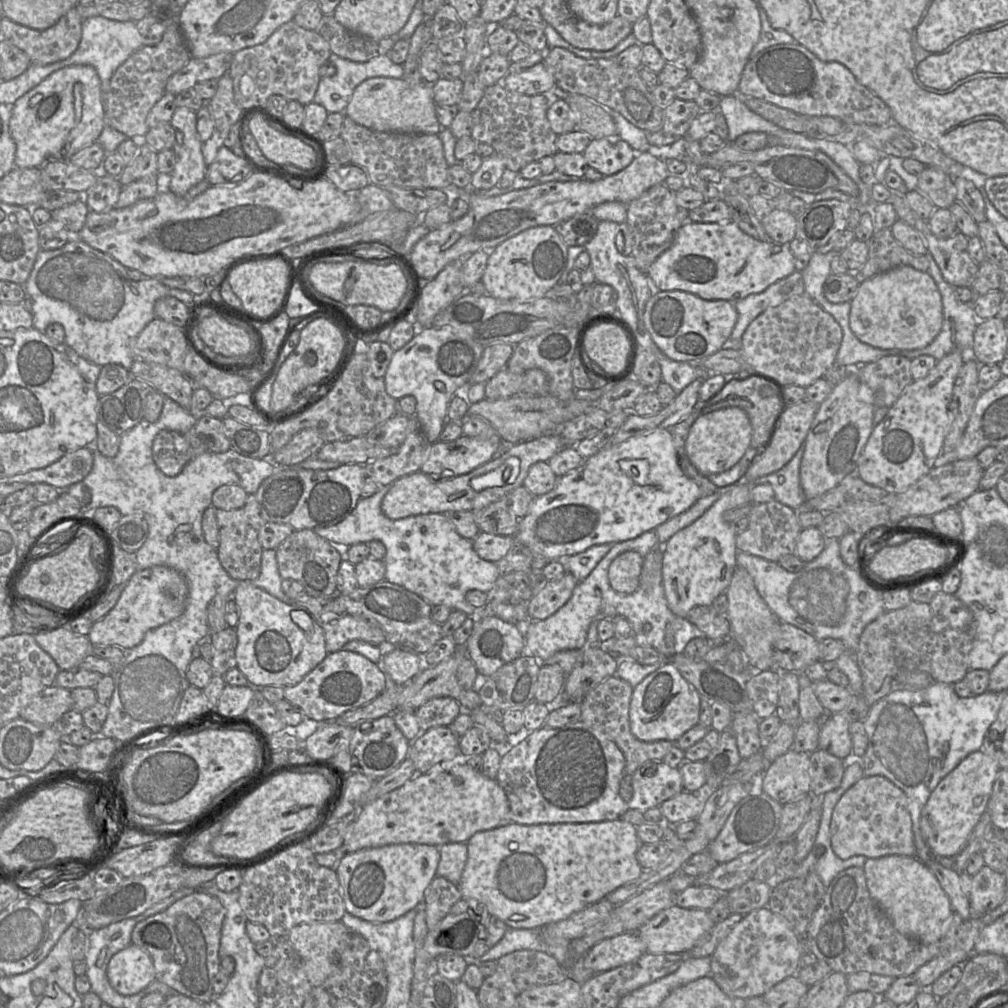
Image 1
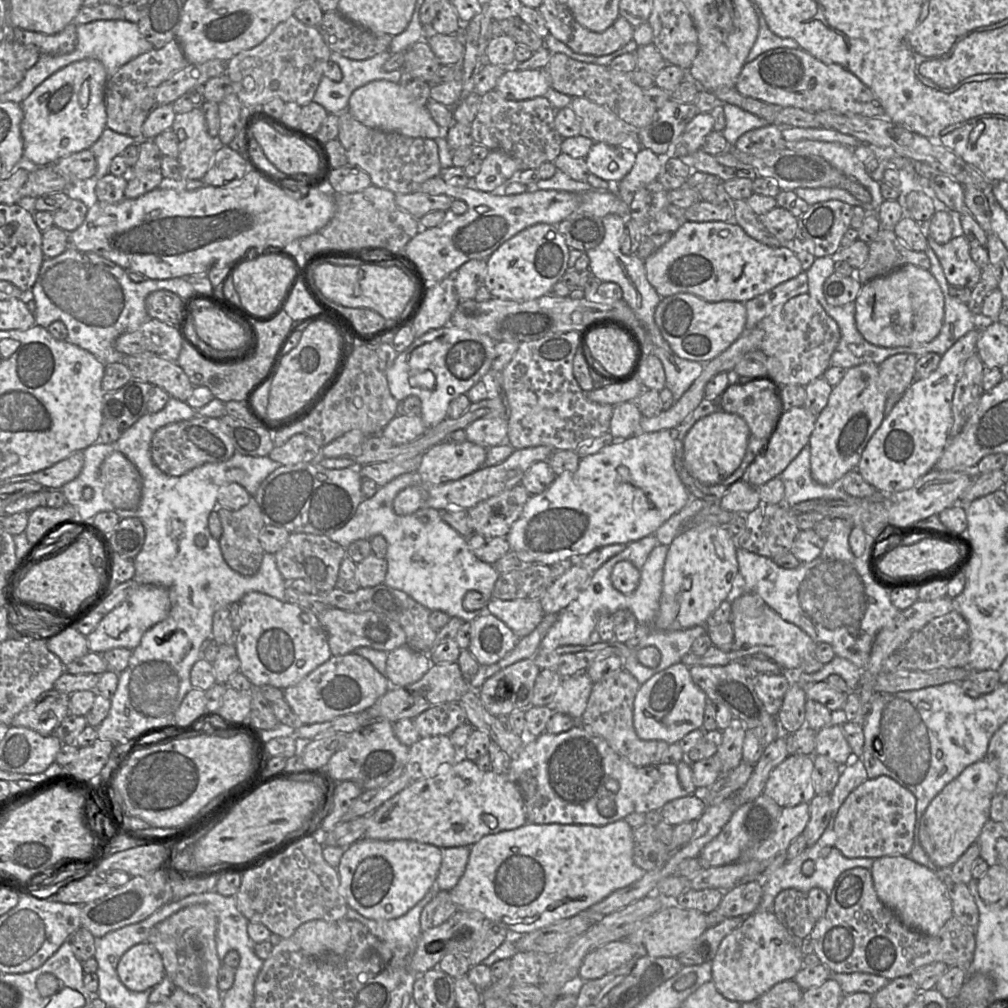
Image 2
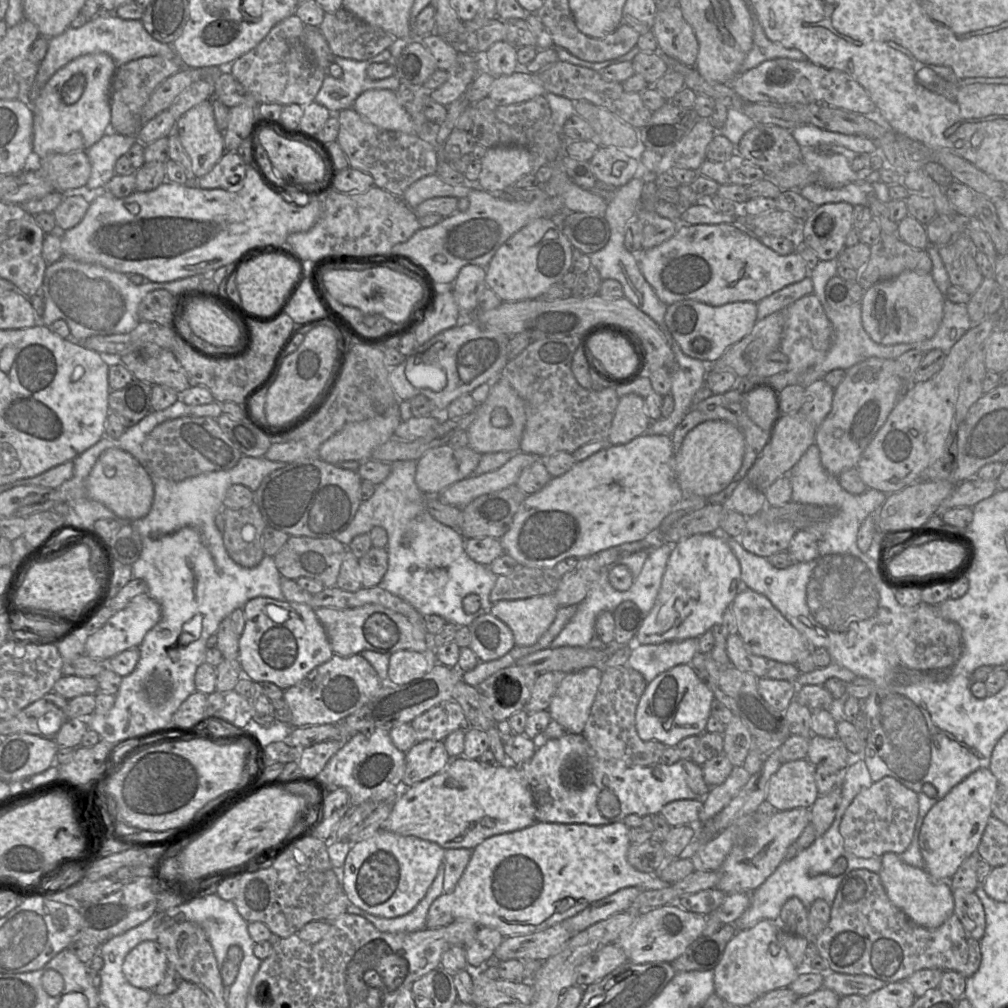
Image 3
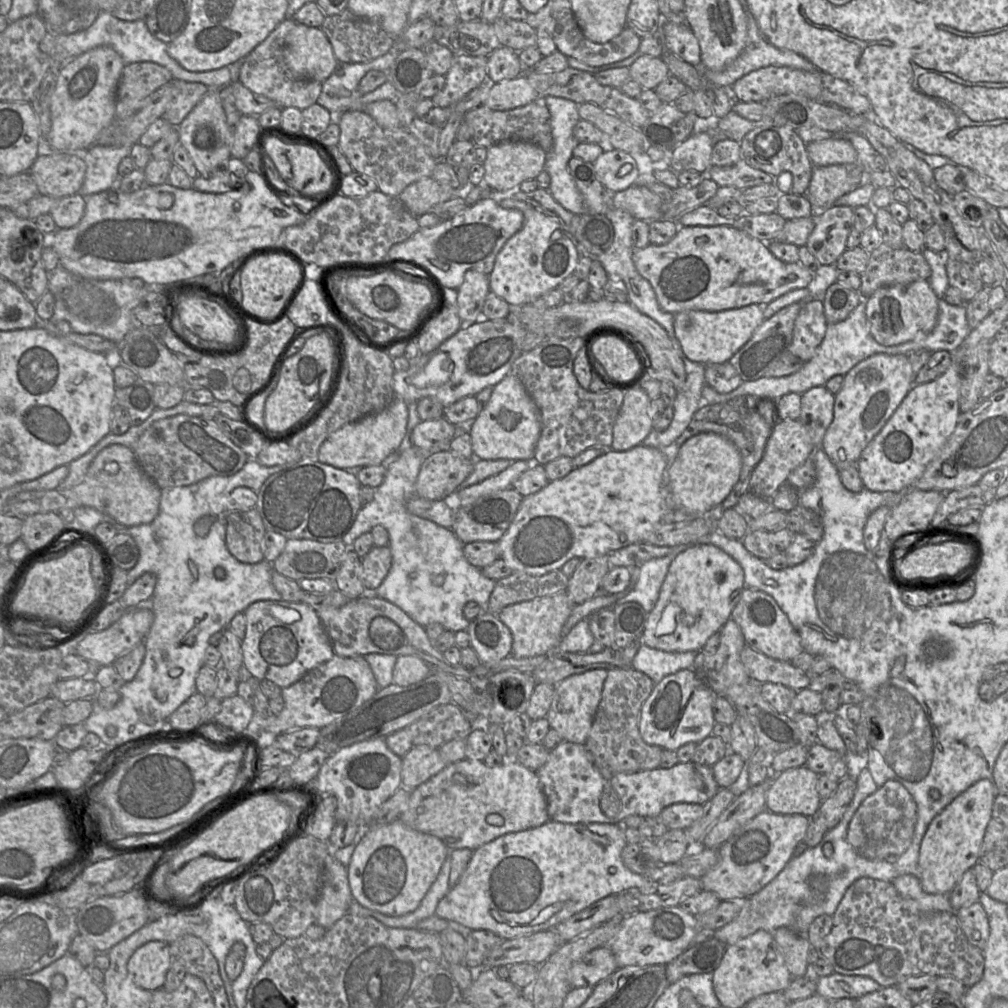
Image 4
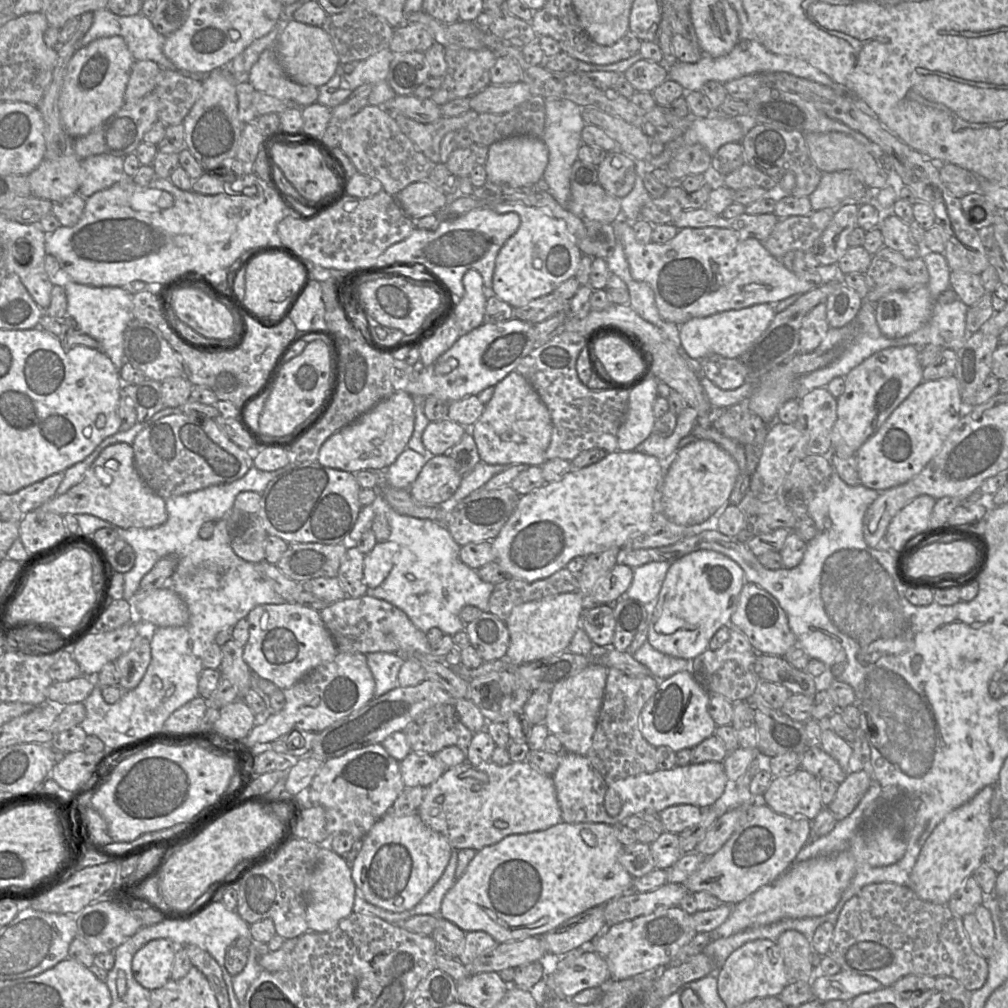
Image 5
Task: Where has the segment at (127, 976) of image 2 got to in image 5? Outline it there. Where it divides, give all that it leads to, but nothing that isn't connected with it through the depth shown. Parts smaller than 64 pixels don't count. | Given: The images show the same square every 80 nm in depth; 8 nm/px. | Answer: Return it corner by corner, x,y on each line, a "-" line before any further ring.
154,939
138,950
132,959
132,973
136,981
152,991
170,980
178,946
169,939

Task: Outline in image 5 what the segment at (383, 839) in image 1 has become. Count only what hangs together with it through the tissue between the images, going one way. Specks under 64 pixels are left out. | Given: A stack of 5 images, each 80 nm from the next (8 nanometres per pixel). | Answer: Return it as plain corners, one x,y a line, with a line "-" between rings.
464,761
447,768
436,781
426,787
417,814
431,829
443,834
452,849
456,850
470,848
479,851
509,835
541,831
562,822
552,776
539,772
527,761
512,761
505,766
499,766
491,761
478,765

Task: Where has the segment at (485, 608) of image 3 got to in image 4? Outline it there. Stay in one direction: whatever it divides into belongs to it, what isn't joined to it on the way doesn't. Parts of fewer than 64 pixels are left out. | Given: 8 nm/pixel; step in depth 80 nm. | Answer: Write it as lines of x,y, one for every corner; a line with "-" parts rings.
406,437
406,443
402,445
401,449
398,451
398,453
393,456
390,460
386,462
386,476
383,480
383,482
375,488
375,494
371,502
368,504
365,504
361,507
361,509
358,511
356,519
350,528
350,530
345,534
345,536
342,538
342,542
347,546
351,547
354,541
362,534
366,532
370,532
375,526
381,525
389,533
389,548
391,551
392,556
392,564
391,568
383,580
383,582
380,584
380,586
374,591
370,592
371,594
374,594
382,599
385,599
399,608
401,608
406,614
408,614
415,622
417,622
422,627
425,627
431,623
440,623
445,630
449,630
452,632
457,632
460,630
466,630
470,621
464,616
463,614
463,608
464,605
468,601
476,601
480,605
480,613
489,612
489,598
490,595
495,587
496,581
490,578
487,578
482,573
482,570
472,564
470,564
467,559
464,556
463,553
463,546
464,544
457,538
457,536
454,534
454,532
451,529
447,529
445,527
439,526
438,524
434,523
433,521
430,521
428,519
421,518
419,516
416,516
414,514
411,514
407,508
406,508
406,502
409,498
415,496
415,483
420,471
421,464
423,462
423,454
432,454
432,453
422,453
419,448
415,447
410,441
409,438

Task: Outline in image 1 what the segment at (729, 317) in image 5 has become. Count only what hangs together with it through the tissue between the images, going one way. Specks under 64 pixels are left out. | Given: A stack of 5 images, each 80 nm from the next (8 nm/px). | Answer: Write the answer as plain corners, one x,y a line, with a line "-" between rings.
654,291
647,301
644,324
657,347
677,362
699,361
723,348
737,322
734,304
725,300
704,300
685,291

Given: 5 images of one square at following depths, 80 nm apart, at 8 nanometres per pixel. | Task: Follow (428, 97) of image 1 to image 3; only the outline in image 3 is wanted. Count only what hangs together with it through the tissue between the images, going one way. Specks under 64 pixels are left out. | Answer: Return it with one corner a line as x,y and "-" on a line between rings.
389,89
364,91
354,101
352,108
377,127
415,134
415,124
399,103
394,91

